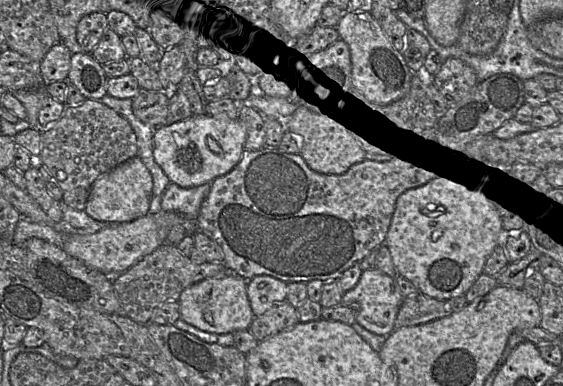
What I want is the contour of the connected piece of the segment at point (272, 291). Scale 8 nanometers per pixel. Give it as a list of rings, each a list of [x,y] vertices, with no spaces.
[[[258,275],[247,280],[247,296],[254,316],[260,316],[272,307],[286,302],[288,284],[269,275]]]

